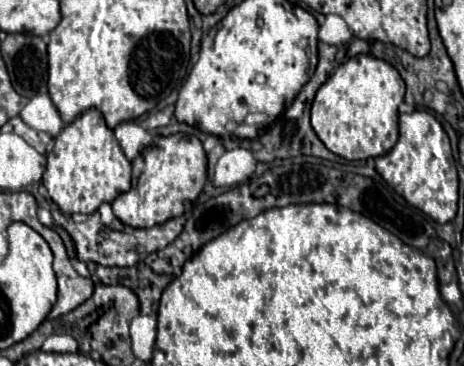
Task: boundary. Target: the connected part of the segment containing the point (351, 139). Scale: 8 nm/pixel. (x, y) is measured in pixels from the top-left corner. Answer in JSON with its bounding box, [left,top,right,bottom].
[312,55,404,161]

